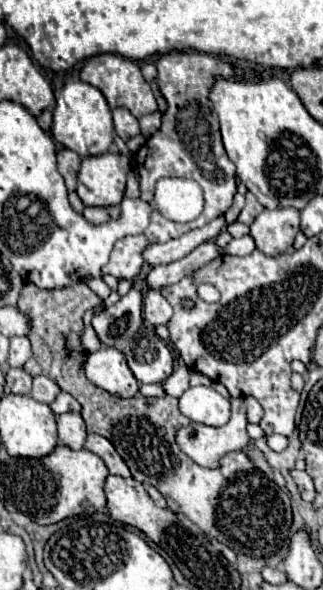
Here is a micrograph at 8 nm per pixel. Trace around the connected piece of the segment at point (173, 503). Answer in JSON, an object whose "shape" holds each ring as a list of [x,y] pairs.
{"shape":[[[78,282],[66,290],[54,290],[54,292],[46,292],[40,290],[32,284],[26,284],[22,288],[20,300],[18,300],[18,310],[24,310],[24,314],[28,314],[28,340],[32,344],[32,356],[30,360],[24,364],[24,370],[30,376],[48,376],[52,378],[64,392],[72,394],[80,404],[82,404],[82,418],[88,426],[88,432],[100,434],[104,438],[108,438],[116,452],[124,458],[124,462],[128,464],[132,476],[140,482],[152,484],[168,502],[168,508],[178,514],[182,512],[184,516],[188,516],[206,536],[216,538],[218,542],[226,544],[228,548],[232,548],[236,554],[246,554],[250,558],[270,558],[274,556],[286,542],[290,526],[292,526],[292,508],[290,508],[290,498],[288,492],[284,488],[280,488],[274,480],[270,480],[264,472],[260,472],[252,460],[248,458],[246,452],[230,452],[222,458],[220,468],[210,470],[210,468],[202,468],[198,466],[194,460],[190,460],[174,442],[174,432],[176,428],[188,424],[188,418],[184,418],[184,414],[180,414],[178,410],[178,398],[172,396],[162,396],[162,398],[144,398],[140,394],[136,394],[134,398],[120,398],[120,396],[112,396],[100,388],[96,388],[94,384],[88,382],[88,378],[84,376],[82,370],[82,362],[86,360],[86,350],[80,344],[80,332],[82,332],[82,316],[86,310],[92,310],[94,306],[100,304],[100,298],[84,284]]]}

